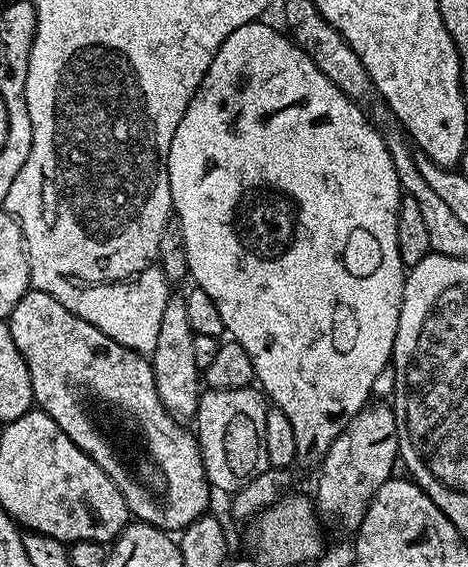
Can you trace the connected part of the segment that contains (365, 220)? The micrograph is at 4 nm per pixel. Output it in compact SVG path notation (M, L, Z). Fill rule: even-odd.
M258 19L231 31L231 35L227 35L227 39L219 47L215 59L211 59L211 67L207 67L207 75L203 75L203 83L199 83L191 103L187 105L187 111L183 111L183 119L179 121L179 127L175 127L175 135L171 135L171 151L167 155L167 175L171 183L173 213L177 224L181 227L183 243L187 247L187 263L189 264L189 277L193 281L192 284L198 289L207 291L207 295L211 295L215 307L219 307L219 316L223 318L225 333L232 340L238 341L243 347L243 351L247 351L247 355L251 355L256 384L263 390L266 398L279 411L283 411L283 415L287 415L291 427L295 427L296 464L298 466L313 465L313 467L317 467L320 466L321 459L331 447L331 443L335 443L338 435L345 430L347 423L357 412L365 408L370 400L373 384L379 375L379 371L387 368L393 356L393 344L399 327L399 311L403 303L403 287L407 276L405 264L399 259L399 239L397 238L397 216L399 215L403 190L395 175L395 163L391 163L391 155L387 151L385 141L377 132L377 128L373 126L372 121L366 117L365 112L347 94L339 91L337 84L331 79L327 79L327 75L323 75L323 71L319 71L319 67L315 67L315 63L309 58L308 53L304 49L300 49L293 42L292 37L286 35L280 28L278 28L279 30L272 29L271 26L264 25L265 23L264 20Z

